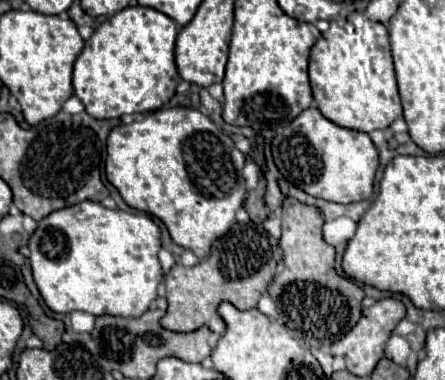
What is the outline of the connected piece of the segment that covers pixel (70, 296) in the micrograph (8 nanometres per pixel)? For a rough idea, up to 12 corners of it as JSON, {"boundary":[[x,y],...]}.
{"boundary":[[85,200],[29,240],[59,314],[141,316],[163,280],[147,214]]}

